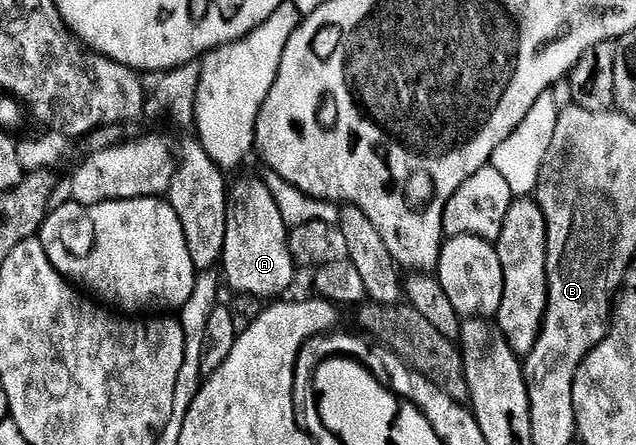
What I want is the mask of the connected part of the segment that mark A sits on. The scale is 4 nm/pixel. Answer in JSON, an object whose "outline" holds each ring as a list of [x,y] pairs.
{"outline":[[[239,180],[229,188],[227,197],[227,225],[225,226],[225,240],[221,257],[222,279],[235,292],[244,292],[247,296],[275,296],[286,293],[295,281],[297,265],[287,249],[289,225],[281,218],[273,194],[267,189],[266,183],[260,180]]]}

